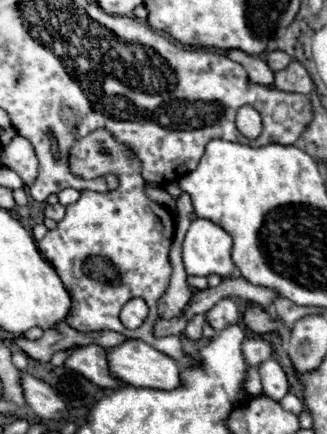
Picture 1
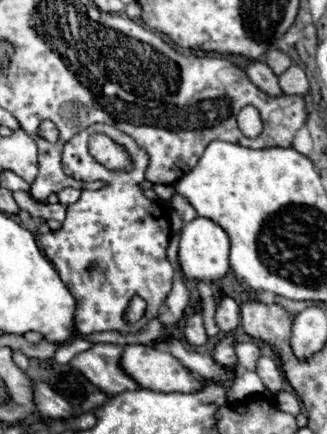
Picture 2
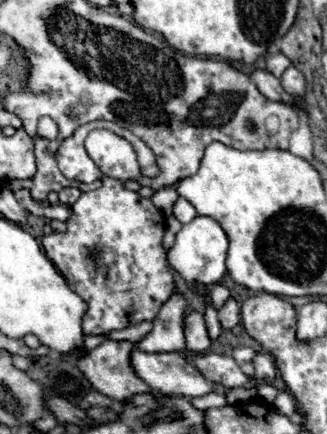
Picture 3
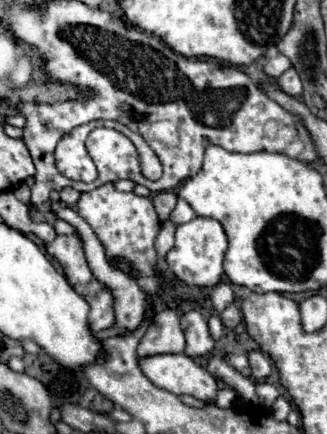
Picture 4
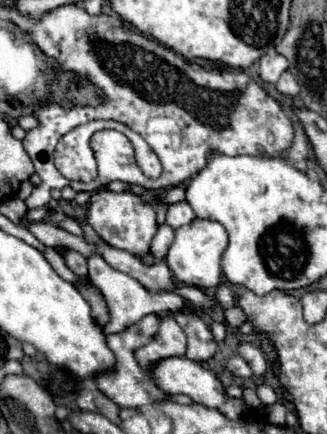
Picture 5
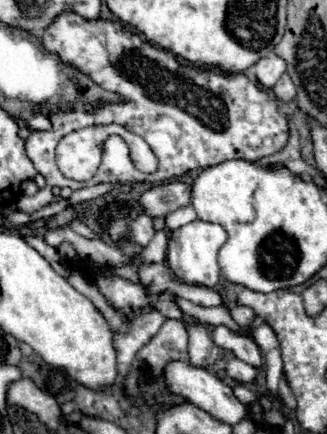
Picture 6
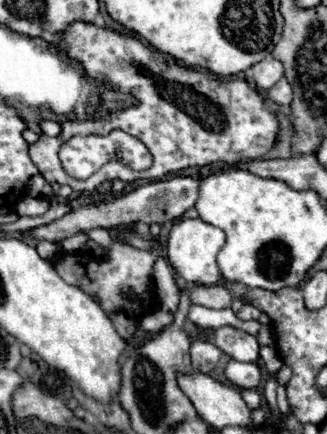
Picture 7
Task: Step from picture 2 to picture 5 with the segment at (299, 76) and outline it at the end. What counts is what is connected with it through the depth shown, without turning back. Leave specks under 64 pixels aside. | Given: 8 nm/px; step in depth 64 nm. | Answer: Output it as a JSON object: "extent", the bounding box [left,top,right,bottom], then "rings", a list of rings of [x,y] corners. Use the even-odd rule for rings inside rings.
{"extent":[276,72,300,96],"rings":[[[284,72],[284,74],[280,76],[280,80],[276,82],[276,88],[278,88],[278,92],[282,92],[284,96],[298,96],[298,92],[300,92],[300,86],[298,86],[296,78],[292,76],[292,72]]]}

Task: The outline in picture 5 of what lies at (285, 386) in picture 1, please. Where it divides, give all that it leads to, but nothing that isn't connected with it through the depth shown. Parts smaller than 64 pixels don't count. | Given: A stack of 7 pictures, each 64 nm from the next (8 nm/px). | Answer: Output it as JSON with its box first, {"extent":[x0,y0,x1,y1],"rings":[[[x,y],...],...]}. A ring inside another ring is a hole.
{"extent":[240,344,268,376],"rings":[[[242,344],[240,346],[240,356],[250,364],[254,376],[264,376],[266,374],[266,370],[268,370],[268,358],[266,358],[266,354],[258,346]]]}

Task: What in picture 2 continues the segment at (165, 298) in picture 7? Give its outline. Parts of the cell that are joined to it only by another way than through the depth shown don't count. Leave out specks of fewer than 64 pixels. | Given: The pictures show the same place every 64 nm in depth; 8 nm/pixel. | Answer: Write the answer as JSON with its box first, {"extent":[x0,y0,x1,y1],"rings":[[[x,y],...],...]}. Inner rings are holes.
{"extent":[184,314,206,346],"rings":[[[192,314],[186,318],[184,324],[184,338],[188,344],[192,346],[202,346],[206,344],[206,332],[204,332],[204,324],[202,324],[202,314]]]}

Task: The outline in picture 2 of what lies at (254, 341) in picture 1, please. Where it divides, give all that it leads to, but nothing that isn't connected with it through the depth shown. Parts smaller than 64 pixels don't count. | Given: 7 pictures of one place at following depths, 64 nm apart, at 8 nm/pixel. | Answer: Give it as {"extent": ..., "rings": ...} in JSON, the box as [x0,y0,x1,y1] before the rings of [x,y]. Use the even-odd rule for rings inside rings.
{"extent":[236,342,262,370],"rings":[[[244,342],[236,346],[236,354],[238,354],[238,364],[244,366],[246,370],[254,370],[258,358],[262,356],[260,348],[254,342]]]}

